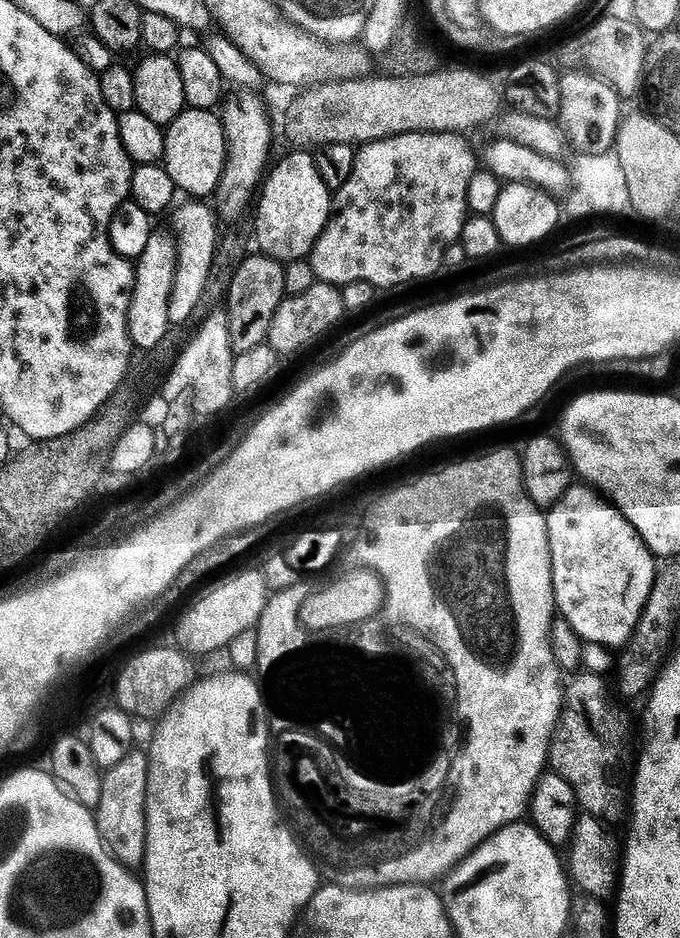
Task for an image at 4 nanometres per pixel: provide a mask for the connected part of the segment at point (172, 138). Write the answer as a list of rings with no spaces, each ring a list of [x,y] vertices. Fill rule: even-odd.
[[[185,107],[181,115],[167,126],[164,140],[162,163],[170,178],[174,178],[177,189],[183,195],[185,192],[188,198],[211,197],[220,185],[220,179],[228,161],[228,143],[223,119],[215,111],[207,112]]]

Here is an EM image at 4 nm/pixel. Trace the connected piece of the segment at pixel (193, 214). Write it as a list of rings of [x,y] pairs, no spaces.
[[[194,200],[181,208],[176,216],[174,229],[178,243],[178,263],[176,266],[175,284],[171,298],[168,300],[168,312],[177,320],[187,321],[199,306],[201,298],[207,295],[210,275],[218,251],[218,226],[215,211],[204,202]]]

